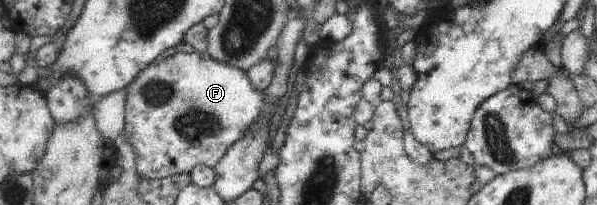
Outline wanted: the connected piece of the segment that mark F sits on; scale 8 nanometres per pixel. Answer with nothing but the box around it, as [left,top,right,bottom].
[123,52,266,178]

